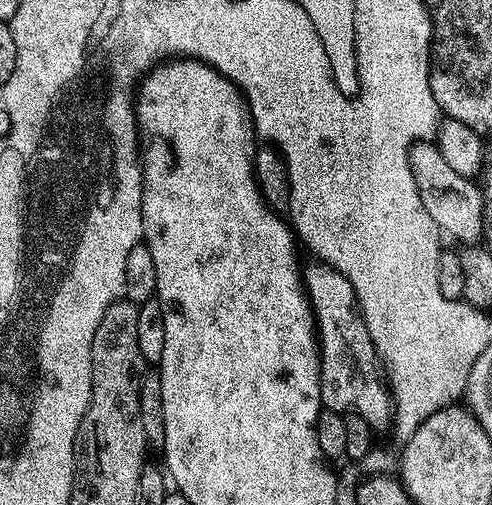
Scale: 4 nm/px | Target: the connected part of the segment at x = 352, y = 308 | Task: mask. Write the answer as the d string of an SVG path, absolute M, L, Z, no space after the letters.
M312 263L309 269L307 266L302 276L308 290L308 300L312 303L312 313L316 317L316 332L320 342L318 400L321 406L333 409L335 413L358 413L362 419L366 419L366 423L372 425L373 430L387 430L394 406L382 376L382 362L376 356L370 331L360 315L350 279L323 263Z

